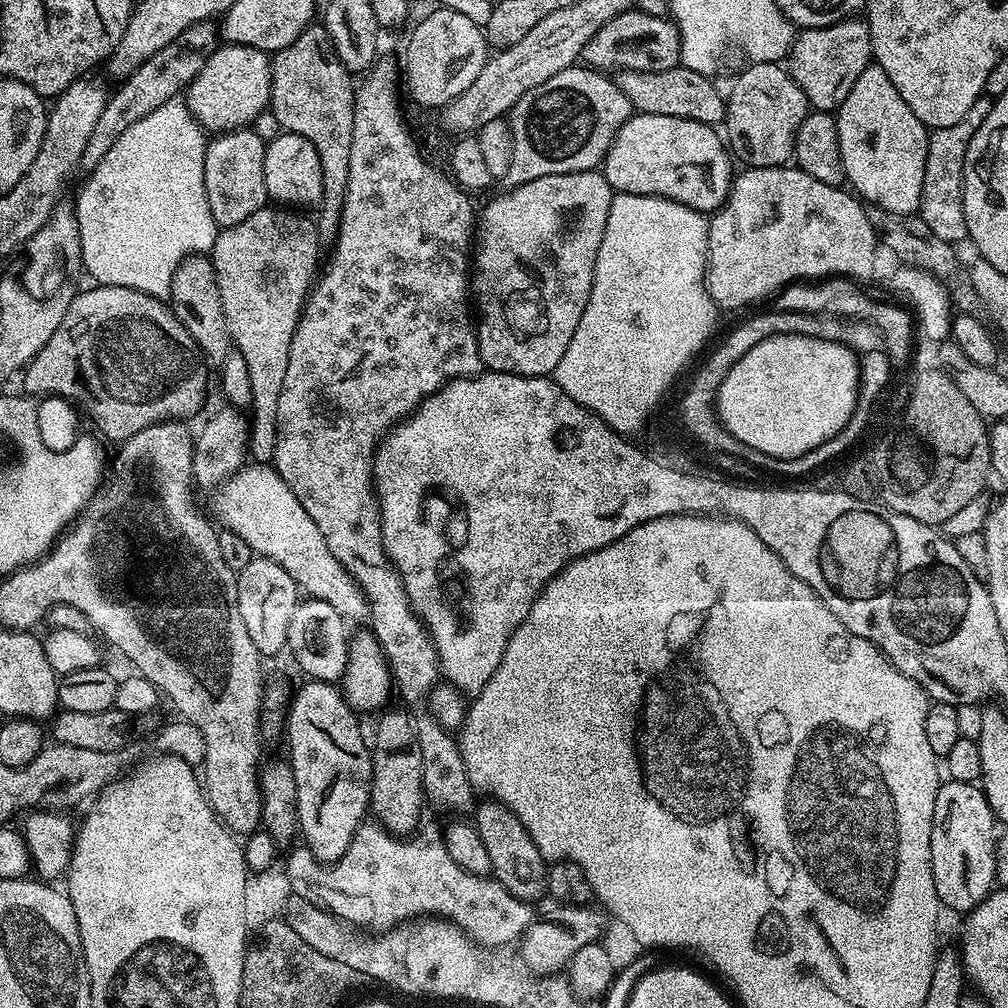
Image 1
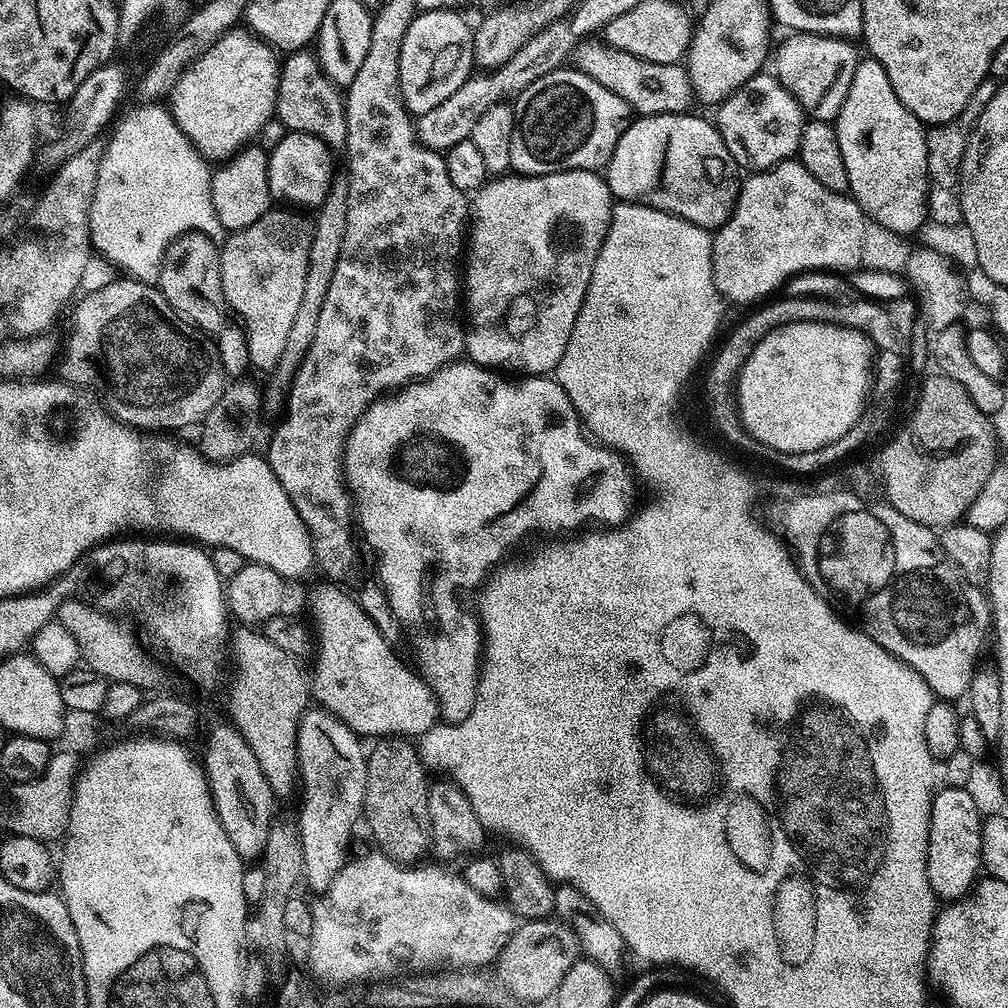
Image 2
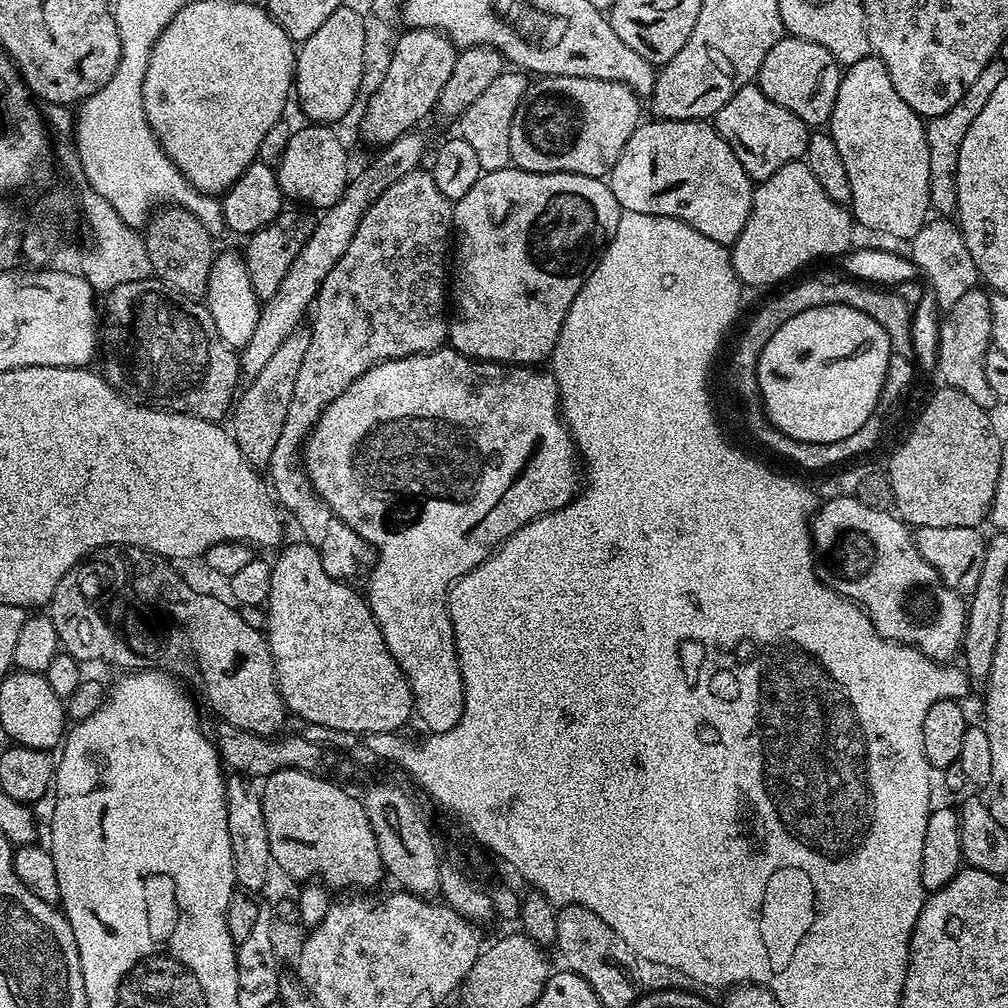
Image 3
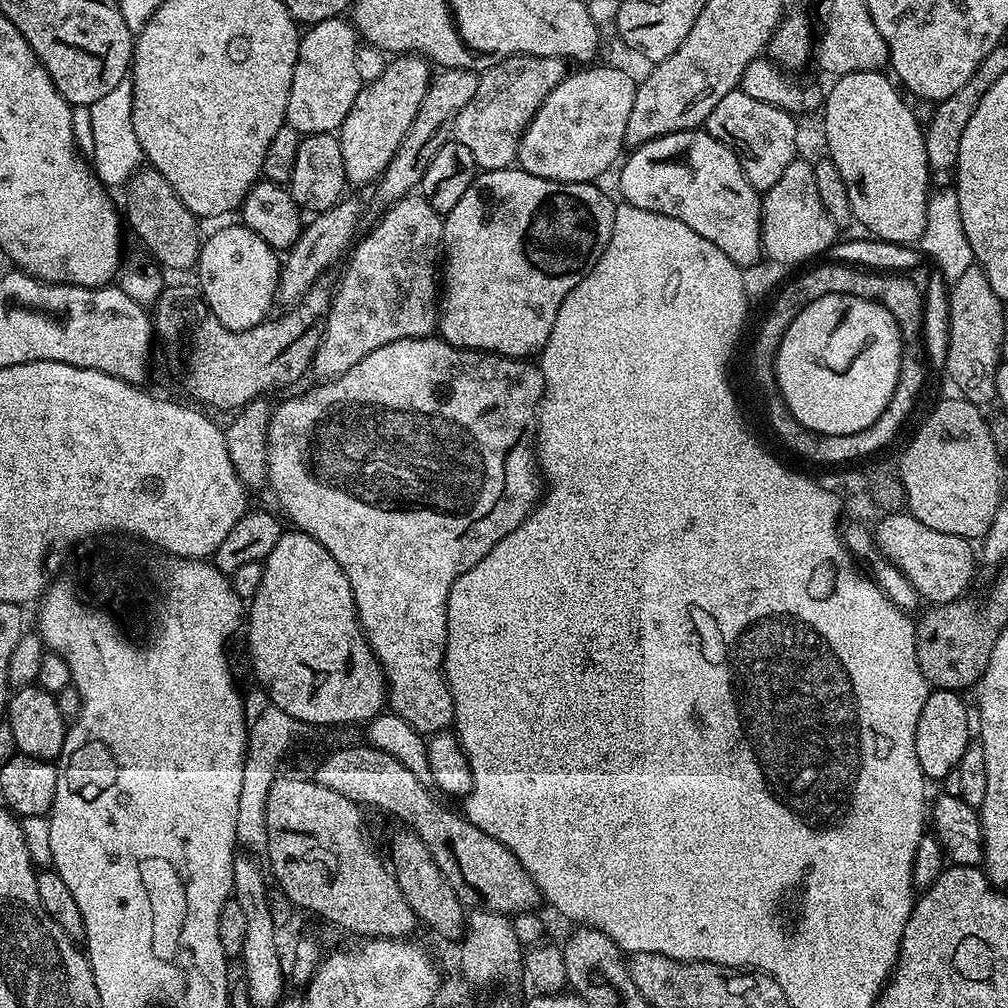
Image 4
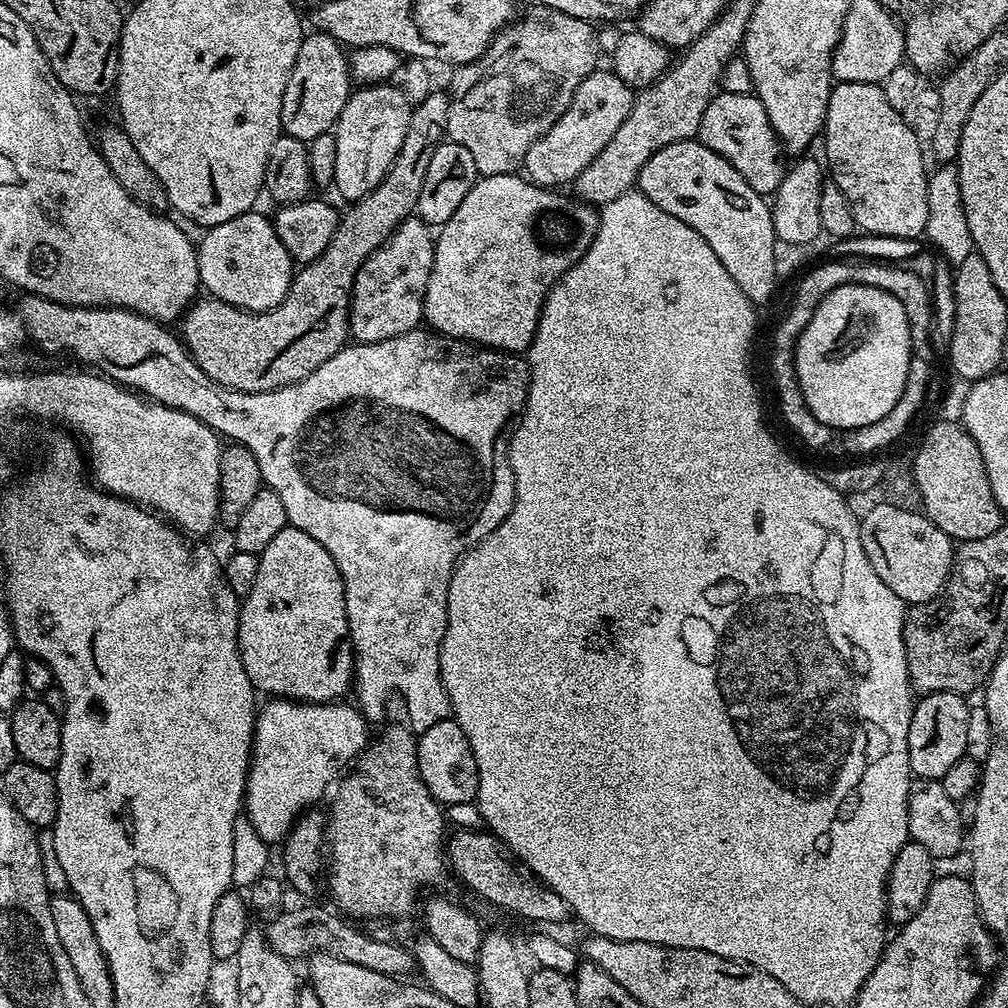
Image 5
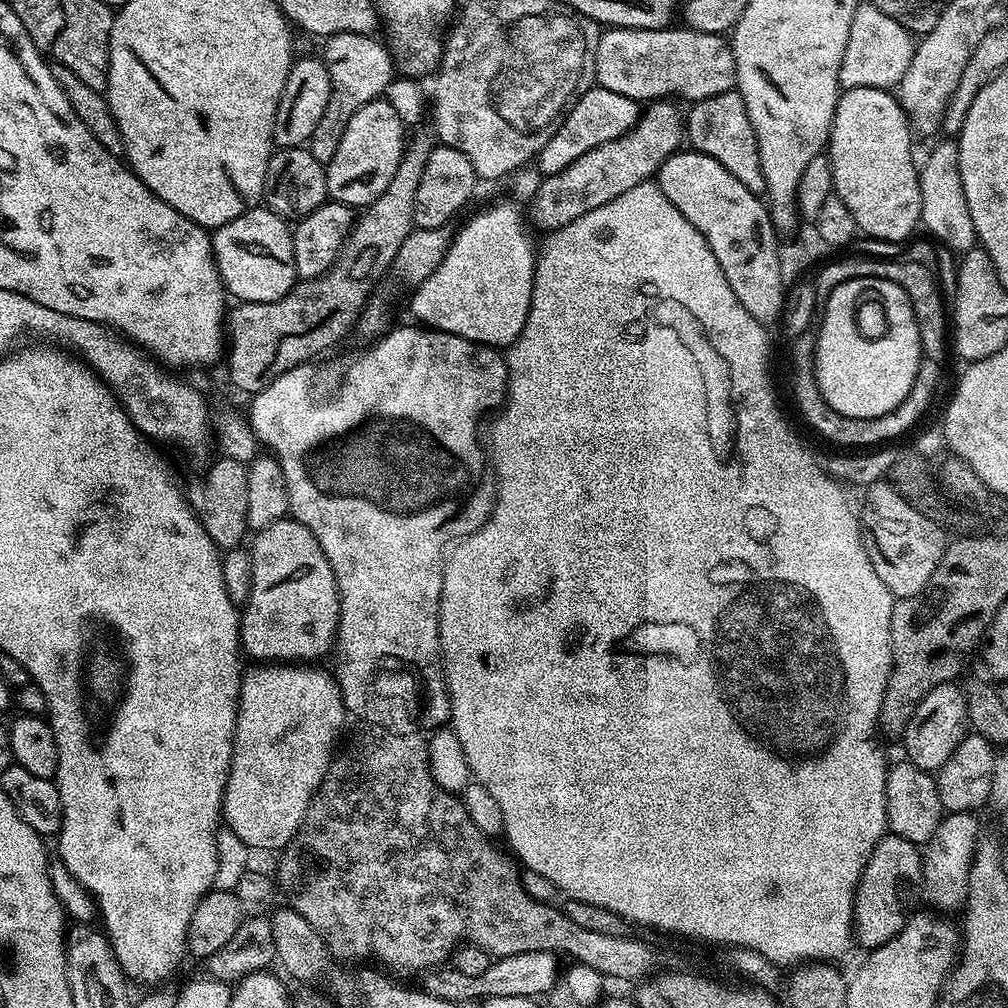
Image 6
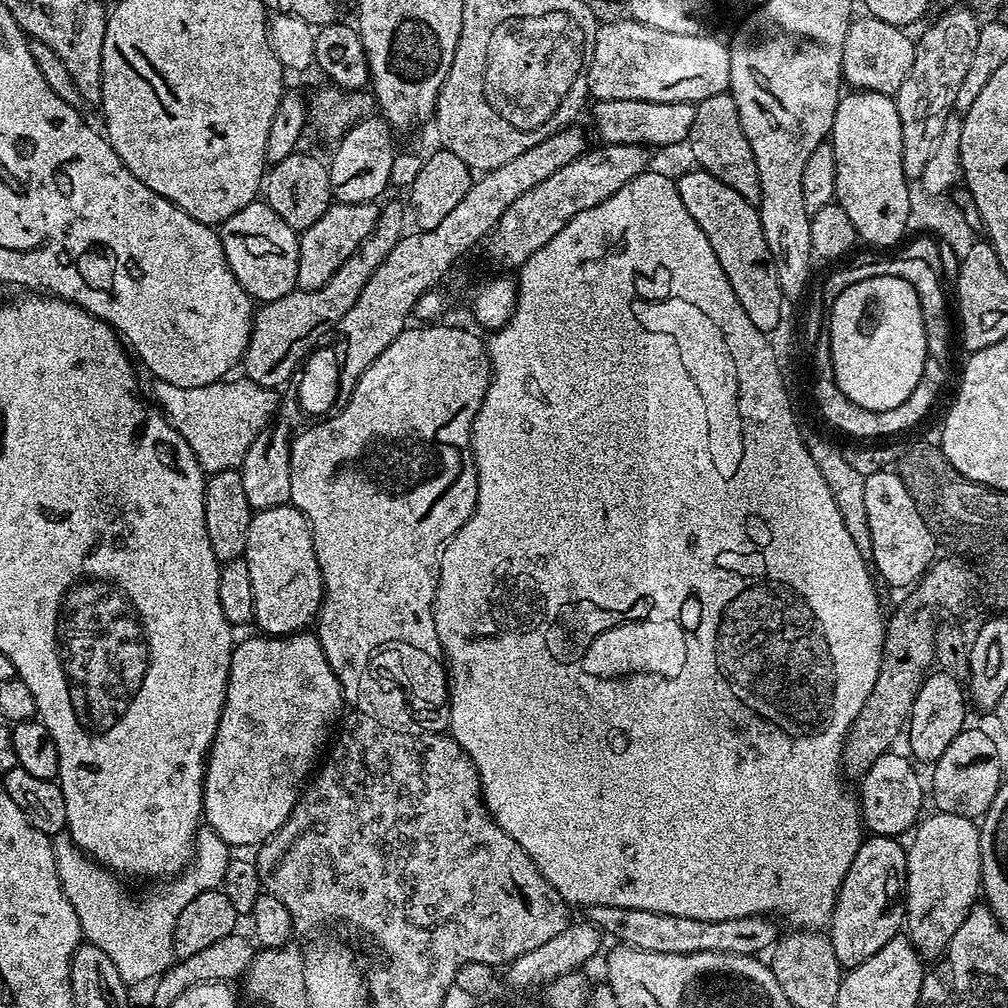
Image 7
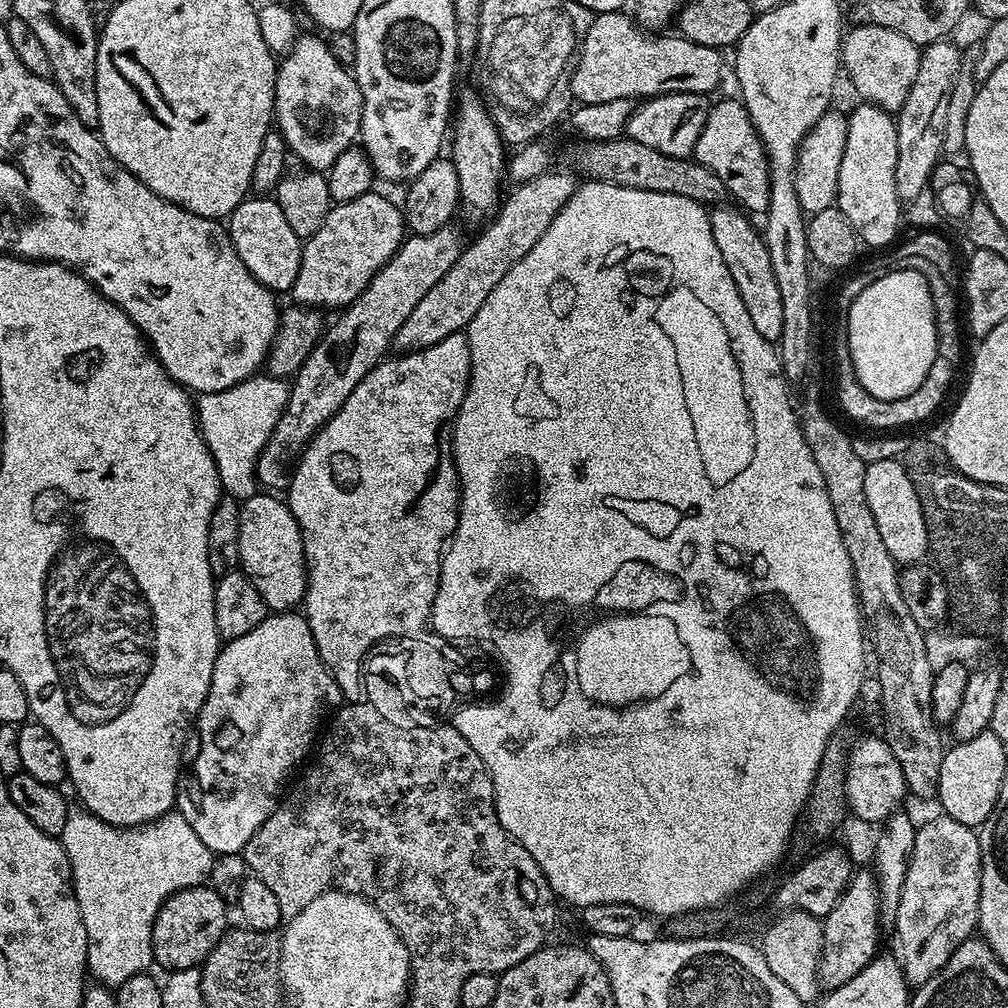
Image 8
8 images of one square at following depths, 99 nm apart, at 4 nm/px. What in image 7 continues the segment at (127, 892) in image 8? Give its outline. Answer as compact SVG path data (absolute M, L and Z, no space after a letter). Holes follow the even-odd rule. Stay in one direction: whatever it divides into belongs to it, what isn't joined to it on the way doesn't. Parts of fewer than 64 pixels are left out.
M201 826L196 830L194 855L187 865L188 876L177 875L136 901L124 893L123 886L119 884L121 881L109 869L81 852L67 831L56 835L54 847L60 885L70 906L74 906L74 914L78 914L81 937L98 946L98 950L114 962L118 974L129 986L155 981L172 967L177 955L171 938L178 914L186 910L198 894L215 892L223 885L230 859L230 845L213 828Z

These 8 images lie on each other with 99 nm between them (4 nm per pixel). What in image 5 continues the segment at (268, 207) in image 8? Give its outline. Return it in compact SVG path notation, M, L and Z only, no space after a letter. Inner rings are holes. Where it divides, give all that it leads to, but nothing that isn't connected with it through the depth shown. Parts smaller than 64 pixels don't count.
M260 210L243 212L238 218L230 218L230 222L222 222L218 226L207 229L203 233L204 241L199 241L200 284L209 297L226 302L235 308L244 308L247 312L265 312L278 306L286 298L288 288L294 275L294 261L286 246L276 233L275 223L268 220Z

